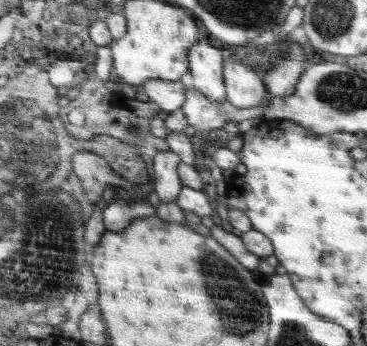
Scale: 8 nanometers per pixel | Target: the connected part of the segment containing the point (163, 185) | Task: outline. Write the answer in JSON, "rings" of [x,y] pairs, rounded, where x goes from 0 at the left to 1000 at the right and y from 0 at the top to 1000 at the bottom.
{"rings":[[[466,434],[433,439],[417,457],[417,503],[422,503],[420,552],[436,584],[471,584],[493,555],[501,532],[482,497],[482,477],[493,468],[488,445]]]}

